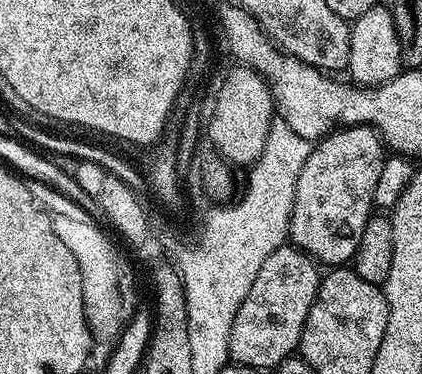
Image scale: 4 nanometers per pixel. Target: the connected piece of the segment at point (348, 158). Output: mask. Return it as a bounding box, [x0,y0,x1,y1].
[290,125,384,264]

